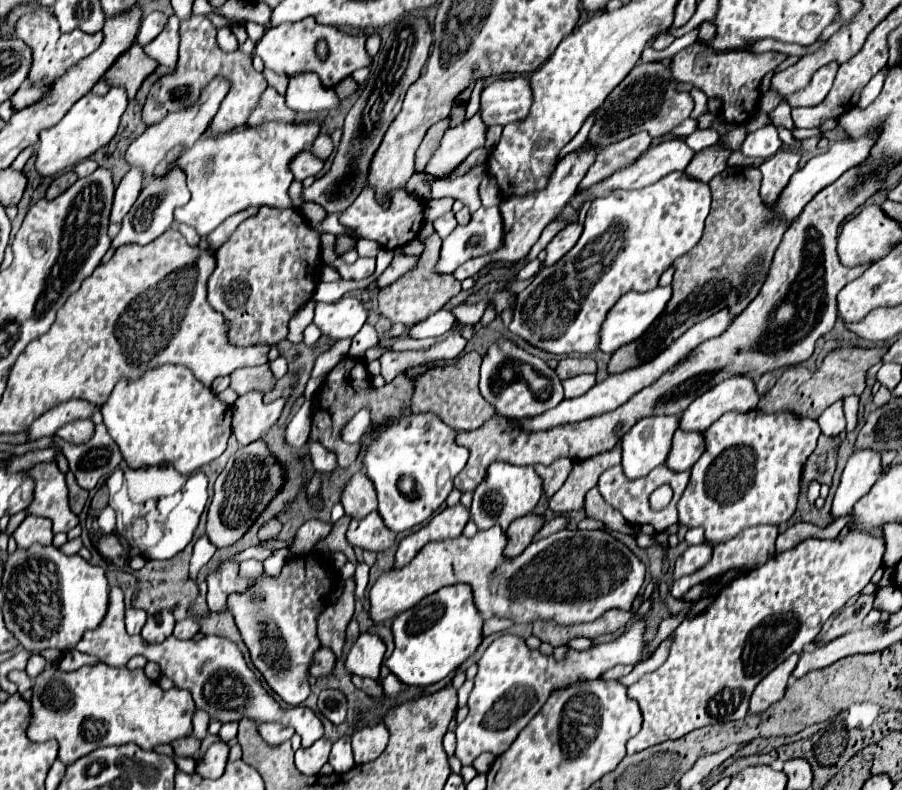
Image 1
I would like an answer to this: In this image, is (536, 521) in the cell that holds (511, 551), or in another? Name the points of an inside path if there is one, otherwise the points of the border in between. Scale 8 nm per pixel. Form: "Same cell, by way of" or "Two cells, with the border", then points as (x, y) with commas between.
Same cell, by way of (525, 536)

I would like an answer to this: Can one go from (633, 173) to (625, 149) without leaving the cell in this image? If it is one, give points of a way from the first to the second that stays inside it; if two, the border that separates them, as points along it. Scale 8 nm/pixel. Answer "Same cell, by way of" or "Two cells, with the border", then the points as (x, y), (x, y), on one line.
Two cells, with the border (579, 189), (589, 188), (599, 181), (605, 180), (614, 172), (617, 172), (617, 169), (631, 164), (632, 160), (636, 160), (651, 145)

